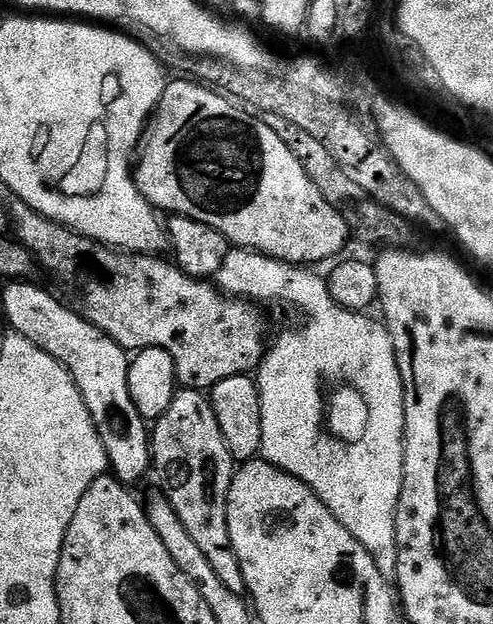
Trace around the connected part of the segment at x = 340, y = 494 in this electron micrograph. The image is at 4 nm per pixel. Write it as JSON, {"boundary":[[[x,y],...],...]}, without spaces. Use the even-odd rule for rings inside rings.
{"boundary":[[[231,249],[223,261],[221,269],[216,276],[216,286],[219,291],[230,297],[245,297],[250,301],[258,299],[275,299],[278,303],[291,303],[296,310],[302,311],[307,319],[306,327],[298,327],[295,331],[286,331],[274,344],[269,344],[268,350],[262,356],[262,363],[256,372],[256,382],[260,393],[260,433],[262,434],[261,458],[271,463],[276,469],[304,481],[328,505],[328,509],[338,518],[340,525],[364,545],[364,549],[376,561],[380,573],[390,577],[396,569],[396,509],[400,501],[402,488],[402,470],[404,469],[404,385],[400,377],[398,362],[394,356],[392,337],[385,322],[369,319],[369,314],[349,311],[341,307],[330,296],[330,284],[325,278],[317,275],[317,270],[307,269],[302,265],[281,263],[279,259],[270,259],[267,255],[259,255],[256,251],[245,249]]]}

